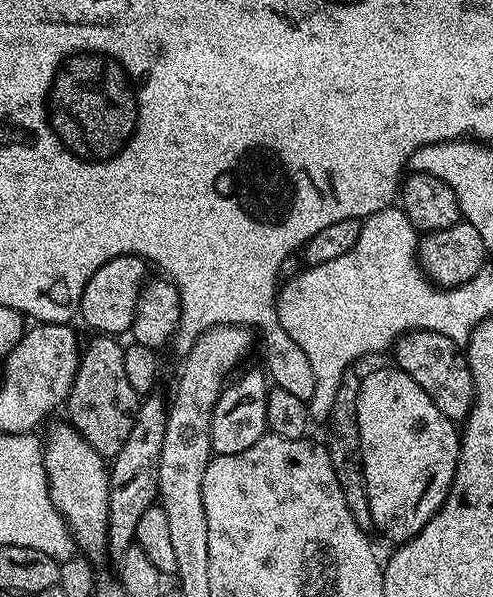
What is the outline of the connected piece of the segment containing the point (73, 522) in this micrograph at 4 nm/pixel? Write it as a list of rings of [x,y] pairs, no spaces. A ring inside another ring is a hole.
[[[69,424],[55,426],[43,442],[43,463],[47,483],[57,512],[67,521],[76,547],[92,560],[106,559],[109,528],[109,477],[87,478],[87,462],[96,461],[95,449]]]

